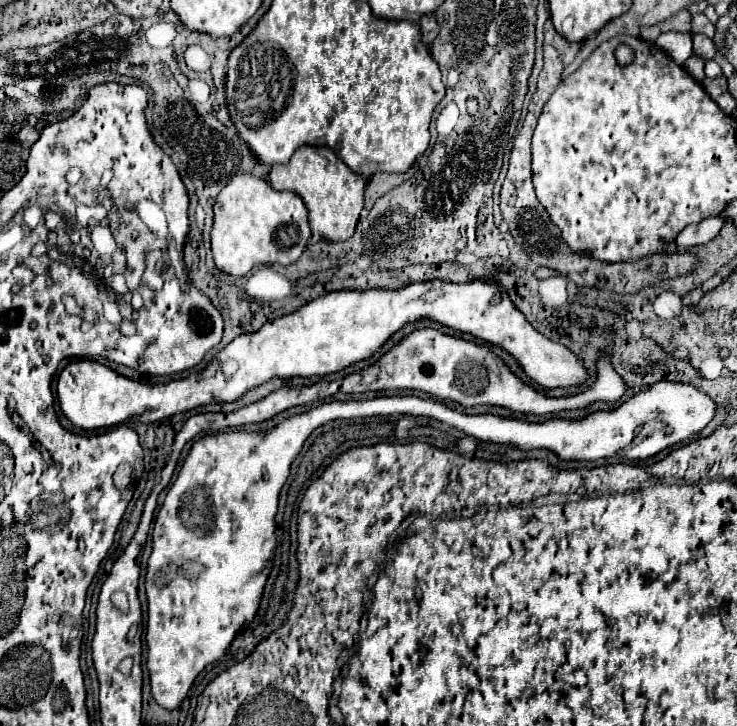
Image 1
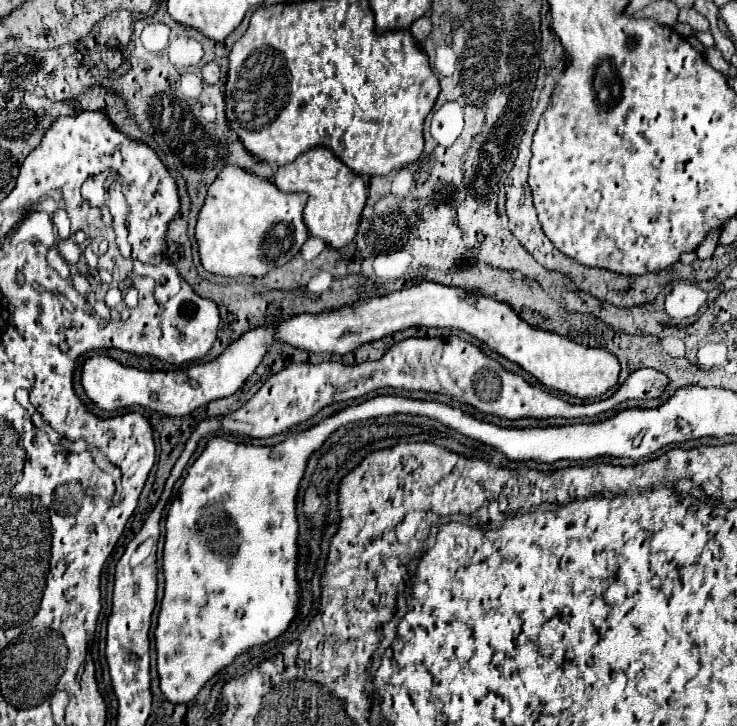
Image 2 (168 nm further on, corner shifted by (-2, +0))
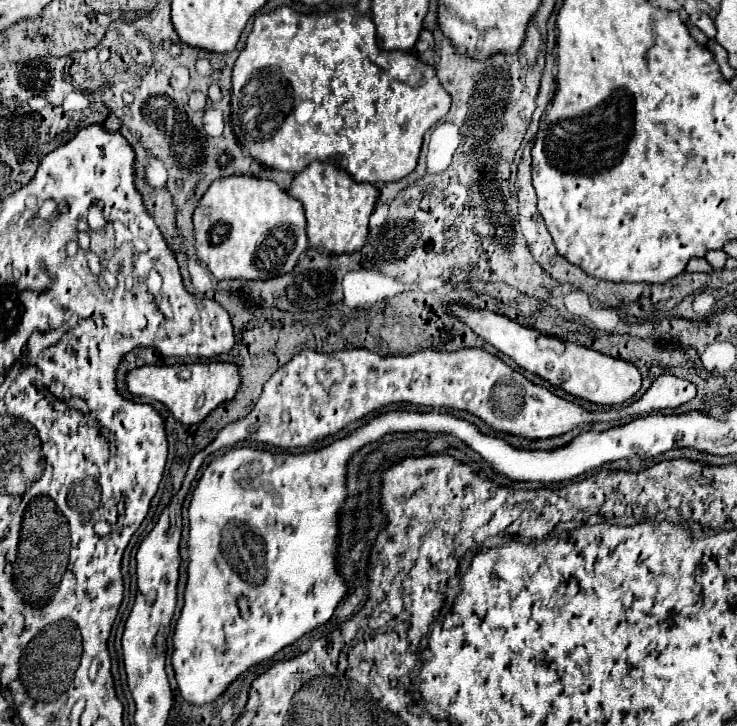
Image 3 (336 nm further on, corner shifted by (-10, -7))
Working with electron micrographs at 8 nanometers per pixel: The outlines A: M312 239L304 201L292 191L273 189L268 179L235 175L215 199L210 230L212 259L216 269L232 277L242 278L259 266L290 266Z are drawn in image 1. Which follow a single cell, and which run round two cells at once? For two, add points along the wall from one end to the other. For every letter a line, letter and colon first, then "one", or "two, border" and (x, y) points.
A: one

